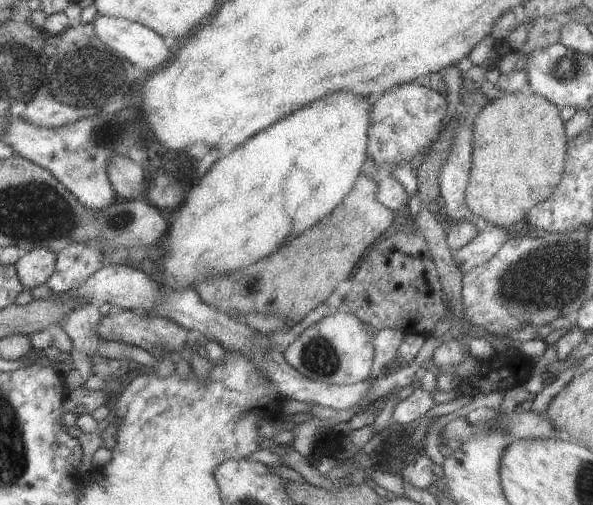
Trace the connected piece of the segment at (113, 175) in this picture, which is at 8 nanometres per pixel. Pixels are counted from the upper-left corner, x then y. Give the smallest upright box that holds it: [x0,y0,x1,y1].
[106,155,148,200]

